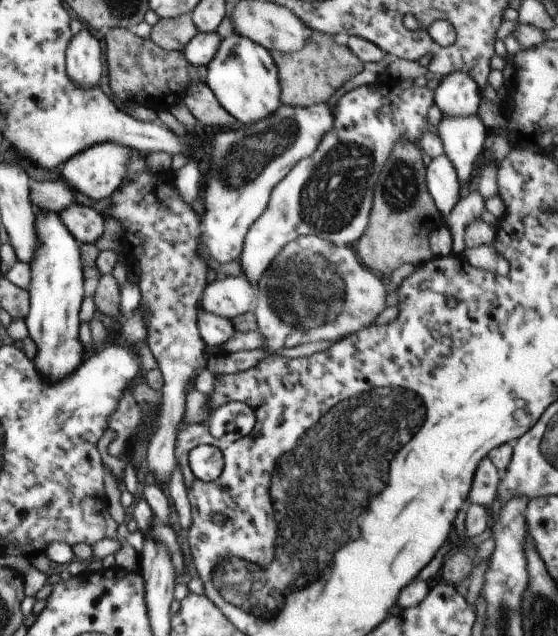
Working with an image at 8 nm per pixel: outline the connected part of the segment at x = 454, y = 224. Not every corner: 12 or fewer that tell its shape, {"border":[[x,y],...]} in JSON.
{"border":[[480,190],[463,193],[445,223],[455,254],[467,248],[465,230],[481,219],[486,199]]}

